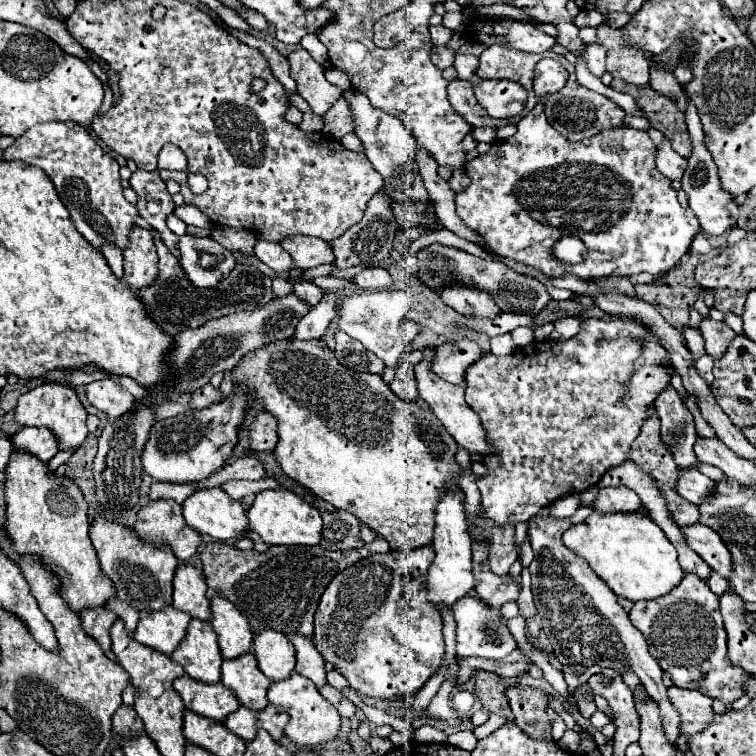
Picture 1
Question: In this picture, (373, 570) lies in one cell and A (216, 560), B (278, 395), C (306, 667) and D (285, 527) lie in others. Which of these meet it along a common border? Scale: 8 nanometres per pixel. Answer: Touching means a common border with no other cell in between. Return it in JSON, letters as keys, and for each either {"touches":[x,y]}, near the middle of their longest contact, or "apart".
{"A":{"touches":[331,580]},"B":{"touches":[411,550]},"C":{"touches":[318,651]},"D":"apart"}

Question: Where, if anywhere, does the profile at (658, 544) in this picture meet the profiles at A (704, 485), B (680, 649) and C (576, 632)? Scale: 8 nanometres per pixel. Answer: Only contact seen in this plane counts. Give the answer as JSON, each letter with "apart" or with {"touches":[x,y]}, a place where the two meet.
{"A":"apart","B":{"touches":[664,594]},"C":{"touches":[584,558]}}

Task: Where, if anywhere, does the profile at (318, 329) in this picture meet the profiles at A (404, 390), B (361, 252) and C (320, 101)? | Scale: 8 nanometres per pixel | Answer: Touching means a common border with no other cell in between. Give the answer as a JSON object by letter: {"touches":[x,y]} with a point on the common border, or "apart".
{"A":"apart","B":"apart","C":"apart"}

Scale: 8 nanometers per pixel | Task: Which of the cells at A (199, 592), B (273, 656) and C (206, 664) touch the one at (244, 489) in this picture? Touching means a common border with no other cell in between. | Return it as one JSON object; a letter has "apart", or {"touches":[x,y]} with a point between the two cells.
{"A":"apart","B":"apart","C":"apart"}

